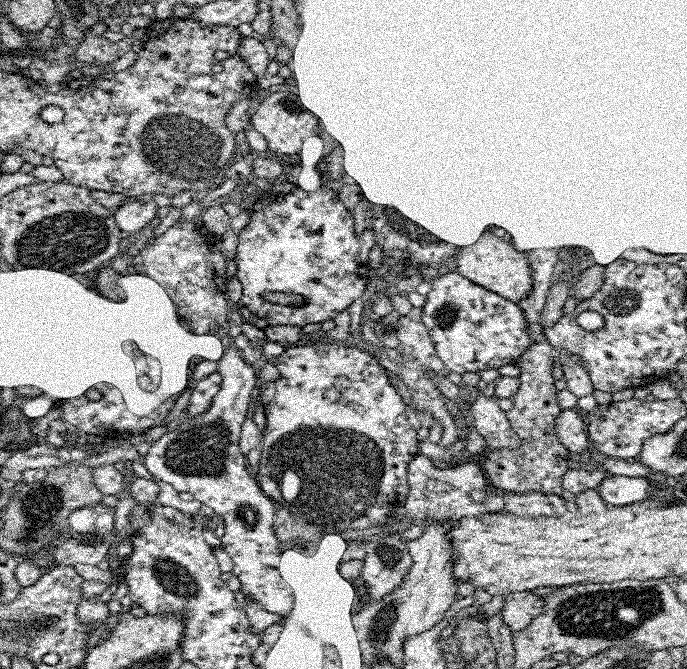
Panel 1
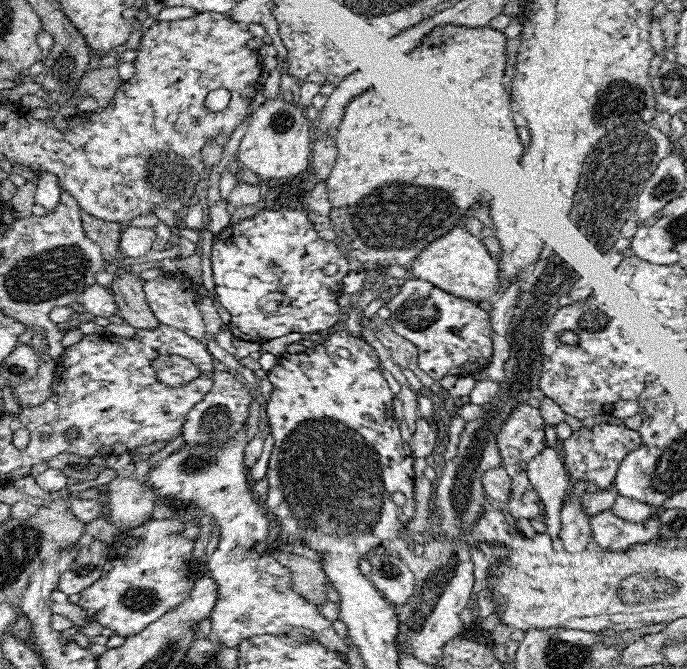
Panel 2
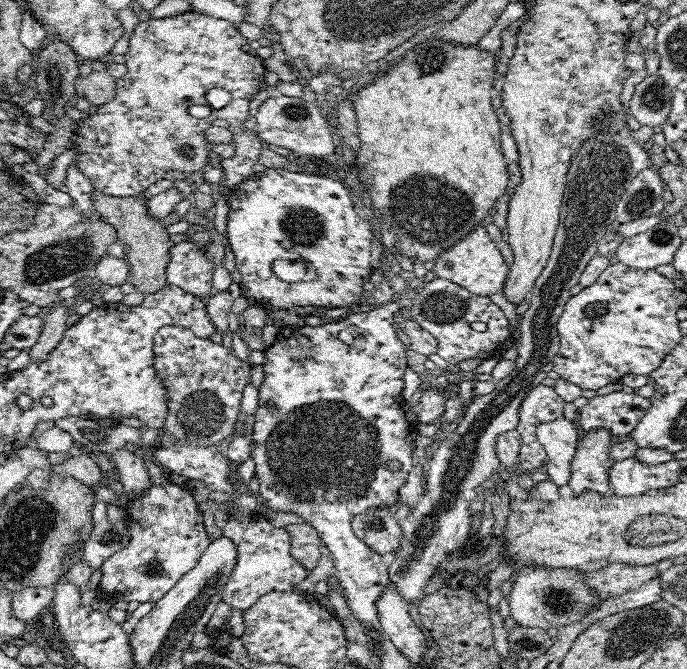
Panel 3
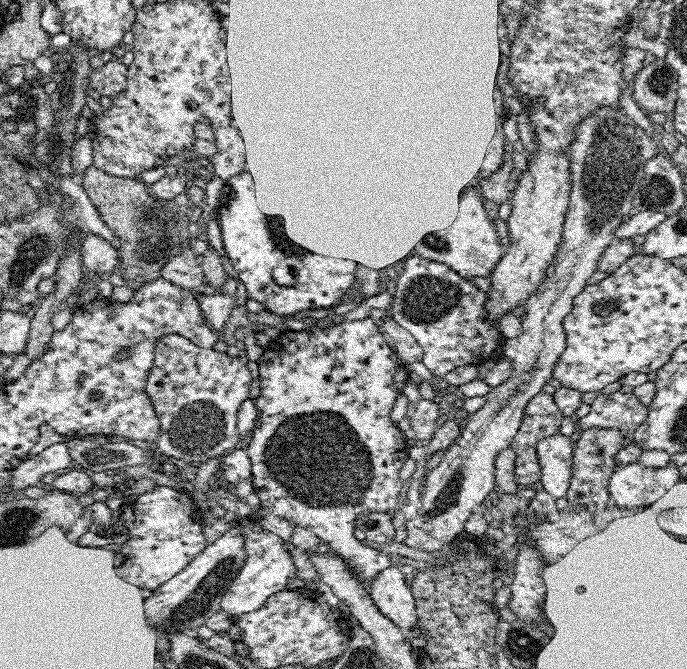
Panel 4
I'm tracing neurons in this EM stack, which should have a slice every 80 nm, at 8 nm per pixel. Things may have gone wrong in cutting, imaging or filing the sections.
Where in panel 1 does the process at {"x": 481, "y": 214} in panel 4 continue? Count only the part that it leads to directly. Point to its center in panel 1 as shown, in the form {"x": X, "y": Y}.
{"x": 483, "y": 259}

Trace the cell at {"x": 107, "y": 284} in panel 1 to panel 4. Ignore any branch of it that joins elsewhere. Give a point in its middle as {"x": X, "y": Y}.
{"x": 97, "y": 255}

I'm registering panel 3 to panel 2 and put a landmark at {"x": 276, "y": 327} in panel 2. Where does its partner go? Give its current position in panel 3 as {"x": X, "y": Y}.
{"x": 289, "y": 296}

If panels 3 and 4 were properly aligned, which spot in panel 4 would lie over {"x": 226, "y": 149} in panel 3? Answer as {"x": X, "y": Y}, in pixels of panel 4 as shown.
{"x": 218, "y": 149}

